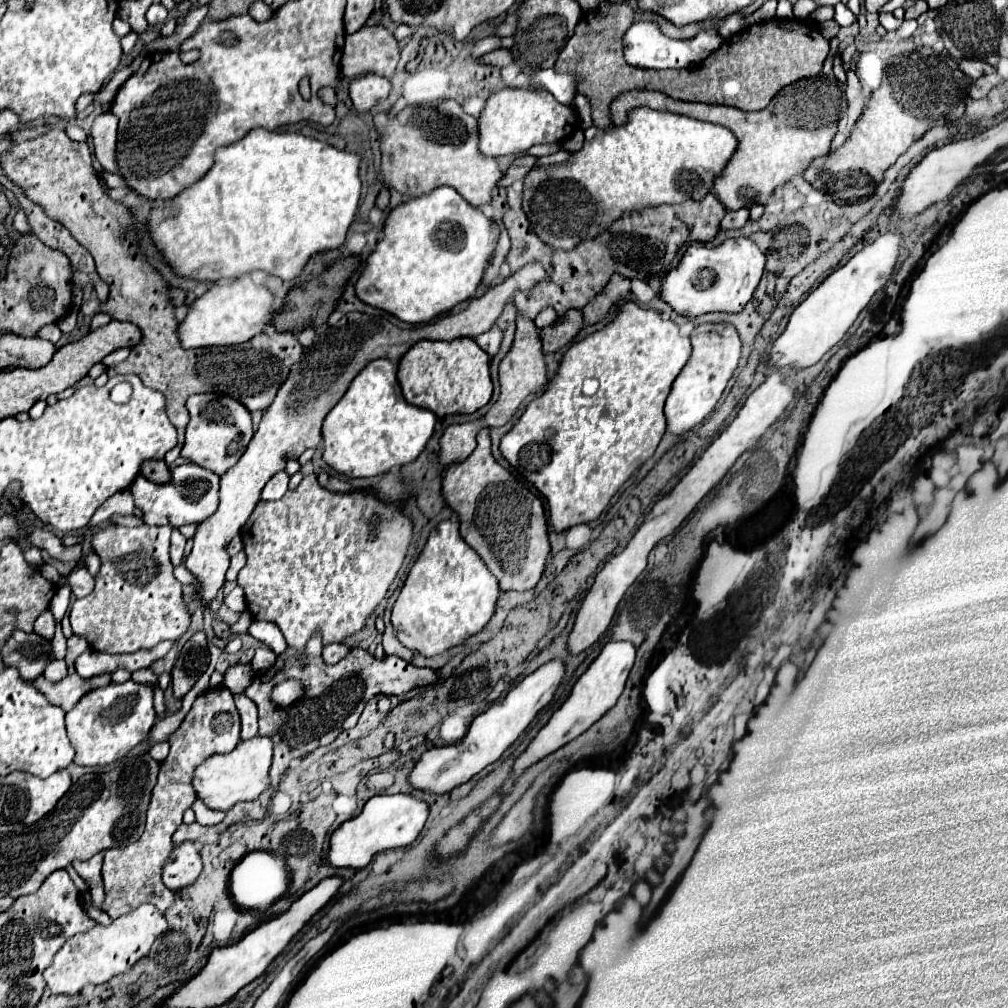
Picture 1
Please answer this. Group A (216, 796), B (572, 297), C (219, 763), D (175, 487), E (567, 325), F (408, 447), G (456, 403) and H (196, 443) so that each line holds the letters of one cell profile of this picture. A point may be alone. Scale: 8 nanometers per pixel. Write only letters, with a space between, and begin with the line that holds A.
A C
B
D
E
F
G
H

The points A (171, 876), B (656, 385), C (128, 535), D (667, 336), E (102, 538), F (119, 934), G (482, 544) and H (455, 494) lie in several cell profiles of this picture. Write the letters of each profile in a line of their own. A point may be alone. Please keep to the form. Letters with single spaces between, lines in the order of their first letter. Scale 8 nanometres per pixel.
A
B D
C E
F
G H

